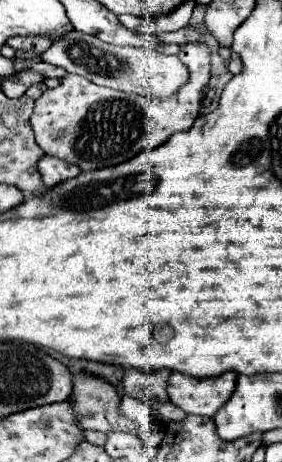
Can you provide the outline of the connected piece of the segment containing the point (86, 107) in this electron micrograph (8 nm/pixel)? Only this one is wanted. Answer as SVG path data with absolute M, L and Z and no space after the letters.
M204 42L182 44L180 62L190 70L190 78L170 98L126 94L102 88L76 74L66 74L60 86L46 90L34 106L30 124L44 154L76 164L80 170L96 170L130 160L138 152L158 148L174 132L190 130L200 116L202 92L210 82L210 48Z

